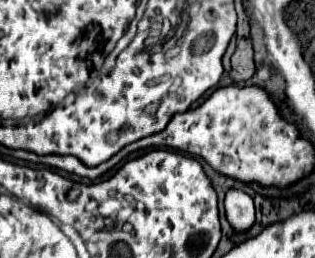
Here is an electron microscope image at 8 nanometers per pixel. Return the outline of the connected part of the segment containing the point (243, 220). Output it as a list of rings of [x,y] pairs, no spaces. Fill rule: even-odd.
[[[230,190],[226,194],[224,206],[226,206],[226,218],[228,218],[234,232],[242,234],[242,232],[246,232],[246,230],[250,230],[254,226],[256,210],[254,210],[252,198],[246,192]]]

